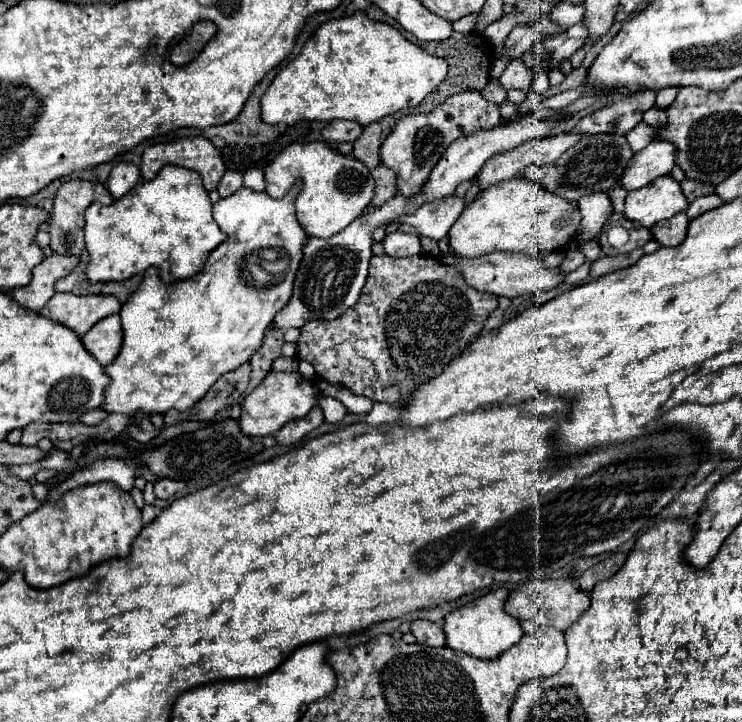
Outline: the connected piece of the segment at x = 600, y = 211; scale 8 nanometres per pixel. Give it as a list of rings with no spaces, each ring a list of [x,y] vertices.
[[[590,193],[588,197],[582,197],[578,201],[578,209],[582,215],[582,221],[578,227],[580,242],[594,239],[604,227],[604,223],[610,219],[610,215],[614,213],[608,193]]]

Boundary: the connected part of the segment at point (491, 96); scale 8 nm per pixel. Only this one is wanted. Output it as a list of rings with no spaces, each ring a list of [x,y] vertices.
[[[490,79],[488,85],[486,85],[480,93],[482,93],[482,97],[484,97],[486,101],[496,103],[496,105],[500,105],[500,103],[506,99],[506,89],[500,85],[498,79]]]

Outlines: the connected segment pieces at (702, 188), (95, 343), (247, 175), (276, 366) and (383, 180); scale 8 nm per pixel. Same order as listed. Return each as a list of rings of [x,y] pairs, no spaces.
[[[684,179],[680,185],[682,185],[682,191],[684,191],[684,195],[686,195],[688,201],[694,201],[696,197],[712,195],[714,193],[714,187],[712,185],[704,185],[704,183],[692,181],[692,179]]]
[[[110,315],[110,317],[104,317],[102,321],[98,321],[82,337],[82,343],[98,359],[98,363],[106,367],[110,361],[114,361],[114,357],[118,357],[122,339],[124,339],[124,331],[122,331],[120,317]]]
[[[246,169],[244,171],[244,185],[254,191],[264,191],[264,173],[260,169]]]
[[[280,355],[272,363],[272,371],[296,371],[296,369],[298,369],[298,359],[296,357],[284,357],[284,355]]]
[[[376,165],[372,171],[372,177],[376,181],[376,195],[370,203],[370,209],[372,207],[380,207],[384,201],[388,201],[390,197],[396,195],[396,177],[392,173],[392,169],[388,169],[386,165]]]

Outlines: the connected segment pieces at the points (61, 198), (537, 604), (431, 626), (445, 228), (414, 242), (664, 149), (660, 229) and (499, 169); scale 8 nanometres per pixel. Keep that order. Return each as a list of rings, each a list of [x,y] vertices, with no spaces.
[[[70,179],[66,181],[54,199],[54,209],[52,215],[48,217],[48,221],[42,225],[44,231],[50,233],[52,241],[50,247],[54,253],[66,253],[66,255],[80,255],[84,253],[84,211],[92,201],[100,201],[104,205],[112,205],[112,195],[108,193],[108,189],[102,183],[96,181],[86,181],[86,179]]]
[[[538,579],[526,583],[518,591],[512,591],[504,609],[508,615],[516,617],[518,621],[530,619],[538,625],[550,625],[560,631],[566,631],[568,627],[572,627],[572,623],[578,621],[580,613],[588,609],[588,605],[590,605],[588,593],[576,589],[568,579]]]
[[[418,619],[412,623],[412,633],[420,645],[430,645],[430,647],[446,645],[446,633],[440,623]]]
[[[452,195],[440,201],[426,203],[414,215],[398,217],[391,223],[414,225],[420,235],[440,241],[442,237],[448,235],[450,227],[460,217],[462,209],[464,209],[464,199]]]
[[[404,231],[388,233],[382,245],[390,257],[410,257],[420,253],[420,237],[412,233],[404,233]]]
[[[654,139],[648,147],[634,153],[620,183],[628,191],[640,189],[652,183],[656,177],[668,175],[674,169],[674,165],[676,165],[676,145]]]
[[[678,213],[676,217],[662,221],[660,225],[652,227],[652,237],[662,245],[662,247],[676,247],[684,241],[686,237],[686,227],[688,227],[688,217],[686,213]]]
[[[560,133],[556,137],[526,141],[524,145],[518,145],[506,153],[500,153],[498,157],[492,157],[492,161],[482,167],[474,181],[482,191],[504,179],[518,177],[528,165],[548,165],[550,161],[556,161],[580,137],[582,135],[576,137],[574,133]]]

